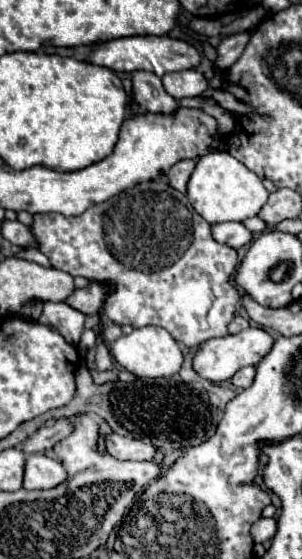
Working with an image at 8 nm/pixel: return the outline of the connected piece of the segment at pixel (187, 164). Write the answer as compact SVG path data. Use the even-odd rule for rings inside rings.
M188 158L188 160L180 160L176 162L170 172L168 172L168 184L172 188L176 188L178 192L186 192L186 184L188 184L188 178L194 170L194 166L198 164L200 158Z

